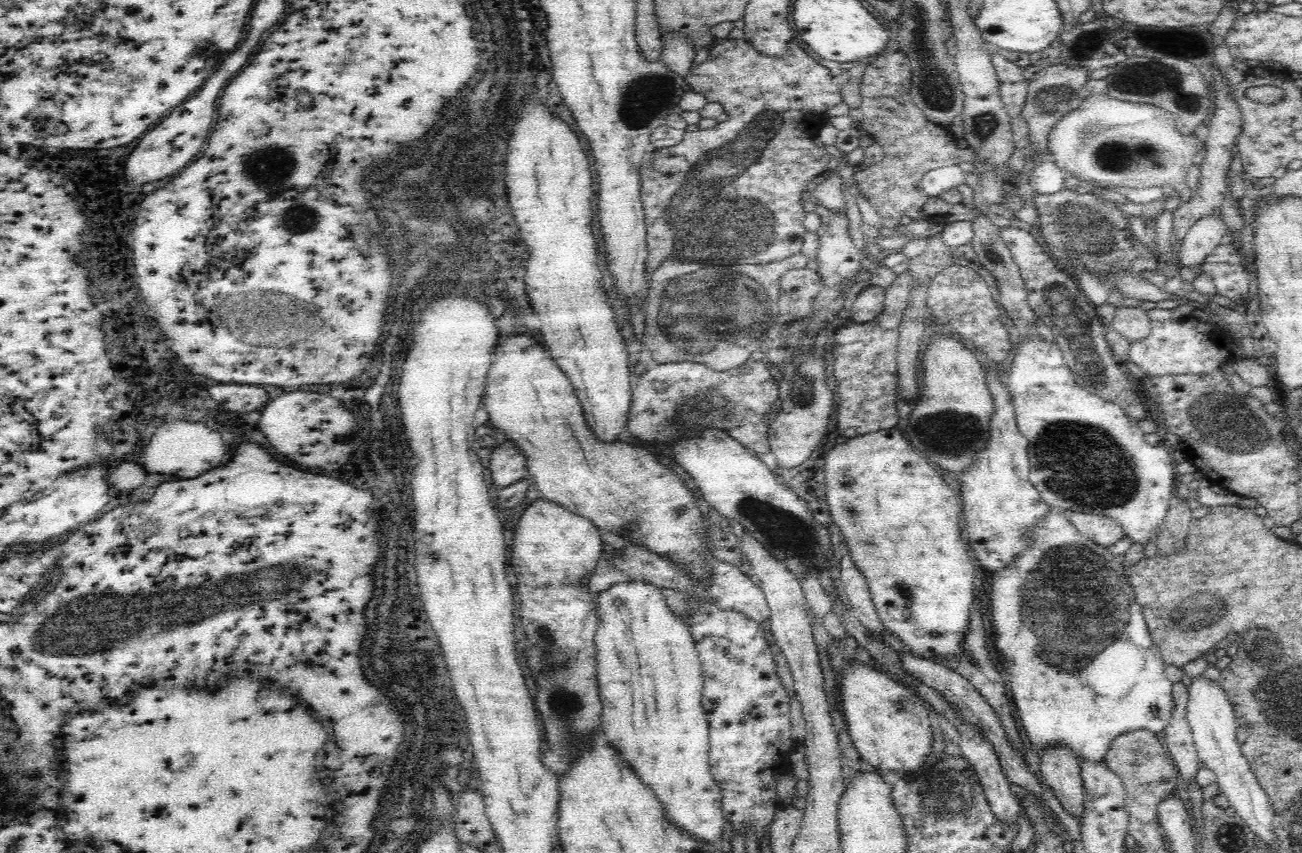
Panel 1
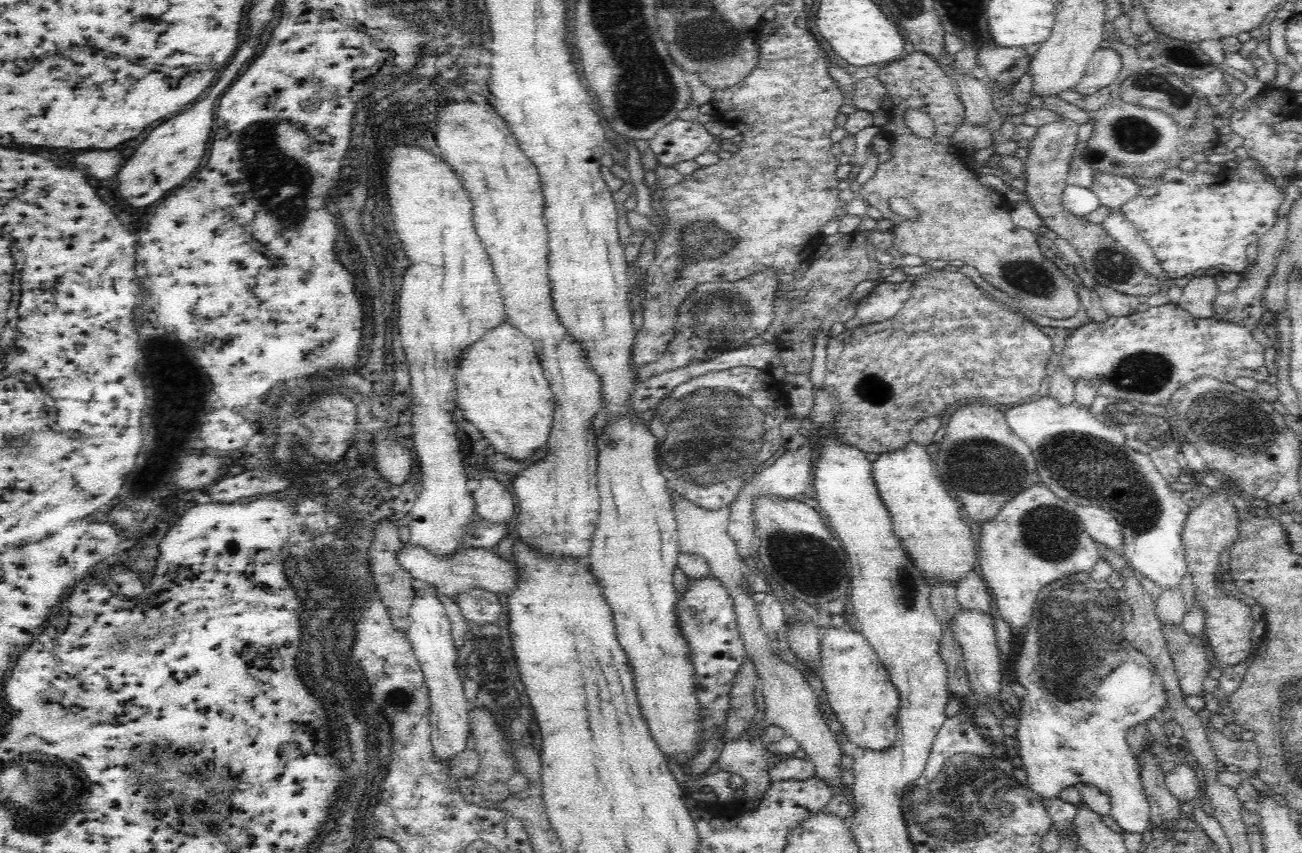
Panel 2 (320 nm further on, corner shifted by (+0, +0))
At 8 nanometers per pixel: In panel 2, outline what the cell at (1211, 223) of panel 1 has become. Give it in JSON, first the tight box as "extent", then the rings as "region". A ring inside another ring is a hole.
{"extent":[1178,274,1218,319],"region":[[[1202,274],[1190,278],[1188,285],[1183,288],[1178,305],[1194,319],[1218,318],[1213,307],[1218,293],[1214,278]]]}

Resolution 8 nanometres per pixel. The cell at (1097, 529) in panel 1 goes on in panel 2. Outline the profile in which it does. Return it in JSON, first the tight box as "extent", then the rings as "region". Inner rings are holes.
{"extent":[1076,506,1123,548],"region":[[[1079,506],[1076,515],[1092,540],[1110,548],[1123,544],[1123,527],[1108,510],[1100,506]]]}

